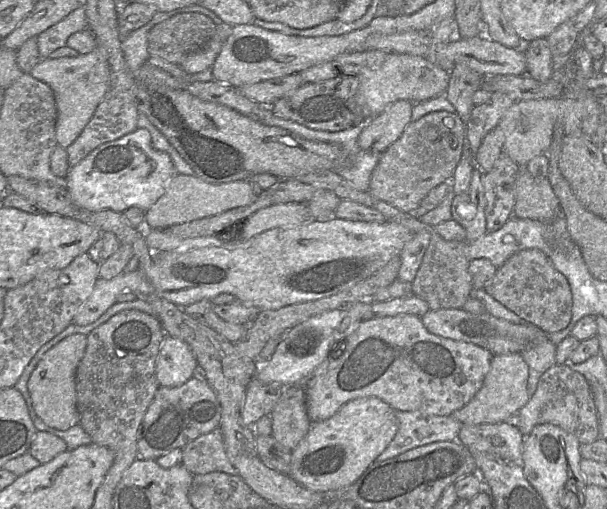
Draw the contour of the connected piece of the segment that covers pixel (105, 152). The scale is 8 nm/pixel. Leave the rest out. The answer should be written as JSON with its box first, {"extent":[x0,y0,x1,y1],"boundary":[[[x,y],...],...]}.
{"extent":[66,127,176,213],"boundary":[[[138,127],[119,139],[100,145],[72,166],[66,177],[66,189],[74,204],[83,210],[123,213],[130,207],[138,207],[147,211],[163,195],[176,174],[170,156],[156,149],[150,133]]]}

